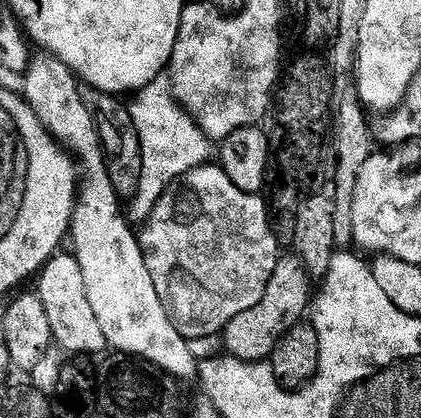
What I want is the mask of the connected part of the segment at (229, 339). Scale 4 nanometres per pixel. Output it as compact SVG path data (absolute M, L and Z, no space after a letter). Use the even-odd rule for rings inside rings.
M278 255L275 270L271 270L271 278L263 290L259 302L247 310L239 310L231 322L227 322L223 329L225 336L224 351L236 359L248 361L264 361L273 352L275 342L284 334L285 329L298 323L306 312L311 300L309 292L309 276L305 273L306 265L300 255ZM305 267L305 268L304 268Z

